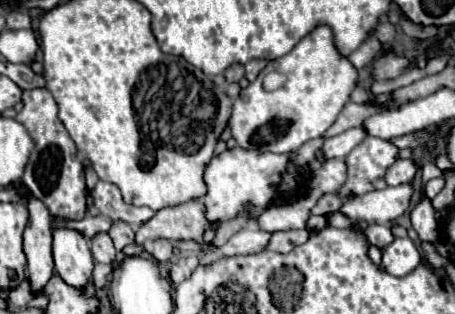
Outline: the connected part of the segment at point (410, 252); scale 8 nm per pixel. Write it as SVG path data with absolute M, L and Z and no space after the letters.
M409 237L395 239L391 245L383 249L381 267L395 277L405 277L411 271L415 271L419 265L421 265L421 251L415 247L415 243Z

